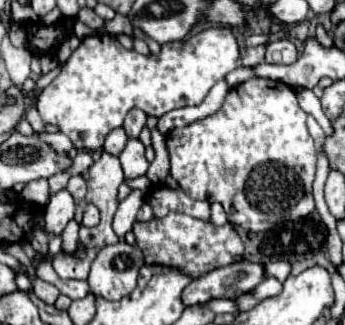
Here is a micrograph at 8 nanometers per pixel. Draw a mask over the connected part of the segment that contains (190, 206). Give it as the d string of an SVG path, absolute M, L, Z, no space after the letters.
M165 185L153 187L147 195L145 201L153 207L155 217L165 217L169 211L179 211L179 213L187 213L191 217L209 219L209 203L207 201L195 201L191 197L187 197L181 189L173 191Z

